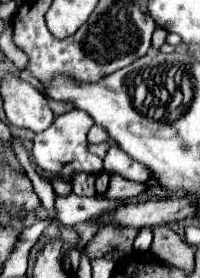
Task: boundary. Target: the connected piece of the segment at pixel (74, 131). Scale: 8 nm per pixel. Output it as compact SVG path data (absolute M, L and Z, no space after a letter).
M77 108L57 116L47 131L39 133L33 139L31 157L33 157L35 165L43 171L49 171L49 175L63 175L63 177L69 177L75 171L87 171L87 173L103 171L103 161L97 155L91 155L87 151L87 145L89 145L87 131L93 125L93 119L85 111Z

